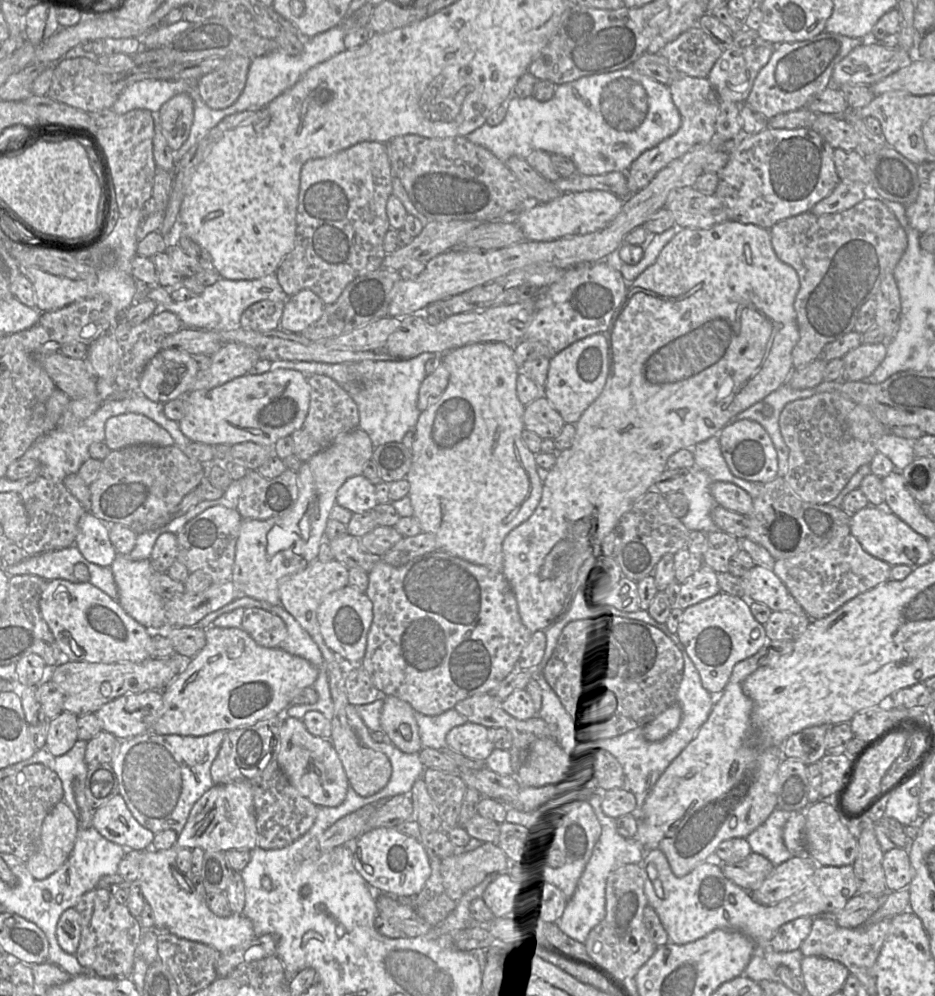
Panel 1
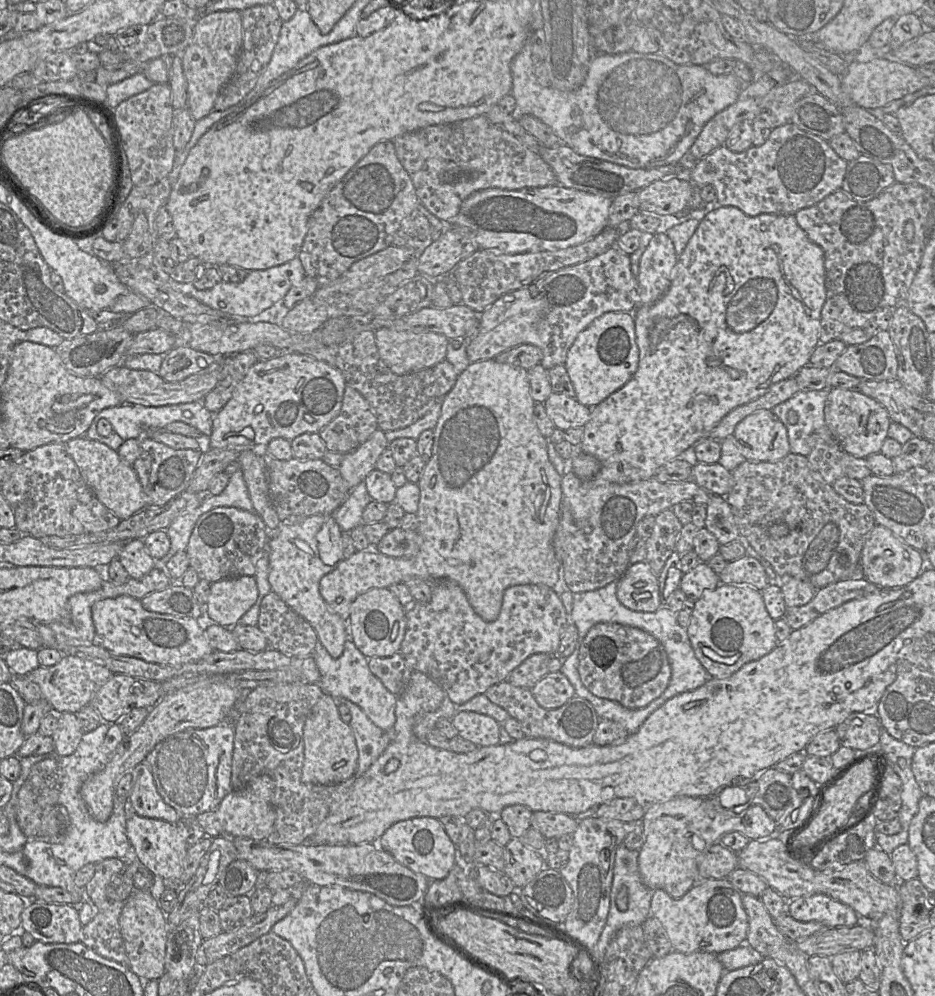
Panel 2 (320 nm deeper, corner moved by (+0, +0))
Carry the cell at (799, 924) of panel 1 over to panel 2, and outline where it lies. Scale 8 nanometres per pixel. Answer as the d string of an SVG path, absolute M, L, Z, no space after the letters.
M825 894L803 896L795 899L788 914L800 922L819 922L825 927L852 927L858 922L858 914L848 905Z

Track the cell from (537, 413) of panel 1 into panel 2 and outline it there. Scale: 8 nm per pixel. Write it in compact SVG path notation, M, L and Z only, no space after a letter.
M552 392L543 404L555 428L562 431L577 427L583 428L590 418L591 408L563 394Z

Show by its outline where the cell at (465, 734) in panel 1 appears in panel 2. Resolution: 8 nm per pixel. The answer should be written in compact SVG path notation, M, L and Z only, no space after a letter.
M464 711L456 713L451 721L458 736L472 742L477 747L499 744L500 724L490 716Z

